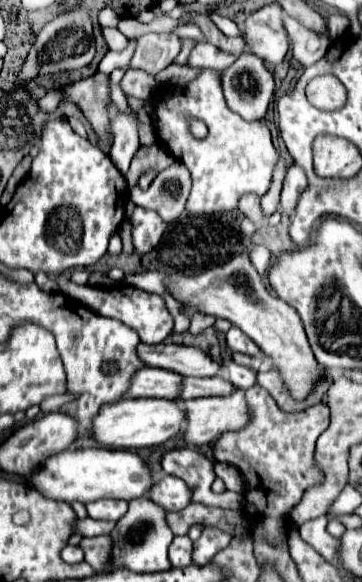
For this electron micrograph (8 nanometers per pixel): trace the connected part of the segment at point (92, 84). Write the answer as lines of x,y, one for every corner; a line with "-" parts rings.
96,73
88,79
74,83
74,85
60,87
58,91
62,93
64,99
74,101
82,109
82,113
90,121
92,129
108,143
106,131
104,131
104,127
106,127
106,101
110,95
108,75

